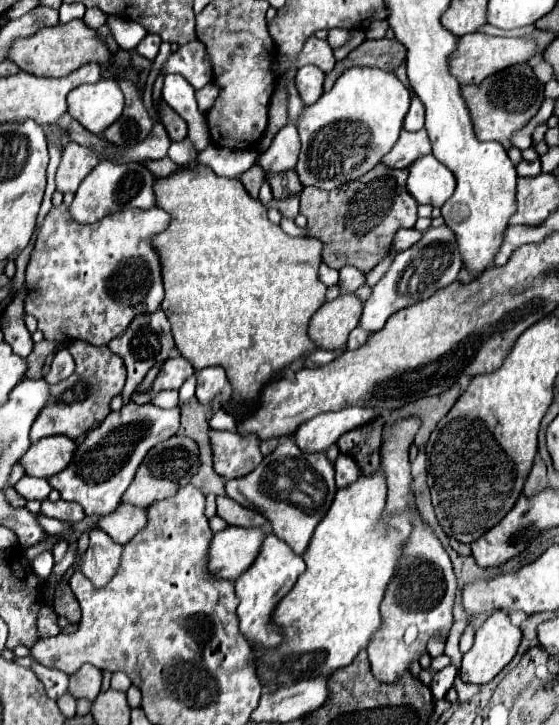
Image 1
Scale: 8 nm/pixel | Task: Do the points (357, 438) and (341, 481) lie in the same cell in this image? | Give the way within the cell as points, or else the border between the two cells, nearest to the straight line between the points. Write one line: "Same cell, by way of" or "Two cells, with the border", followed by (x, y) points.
Two cells, with the border (340, 453), (350, 456), (351, 460), (354, 460), (355, 464), (359, 465), (359, 472), (361, 472), (361, 476)

